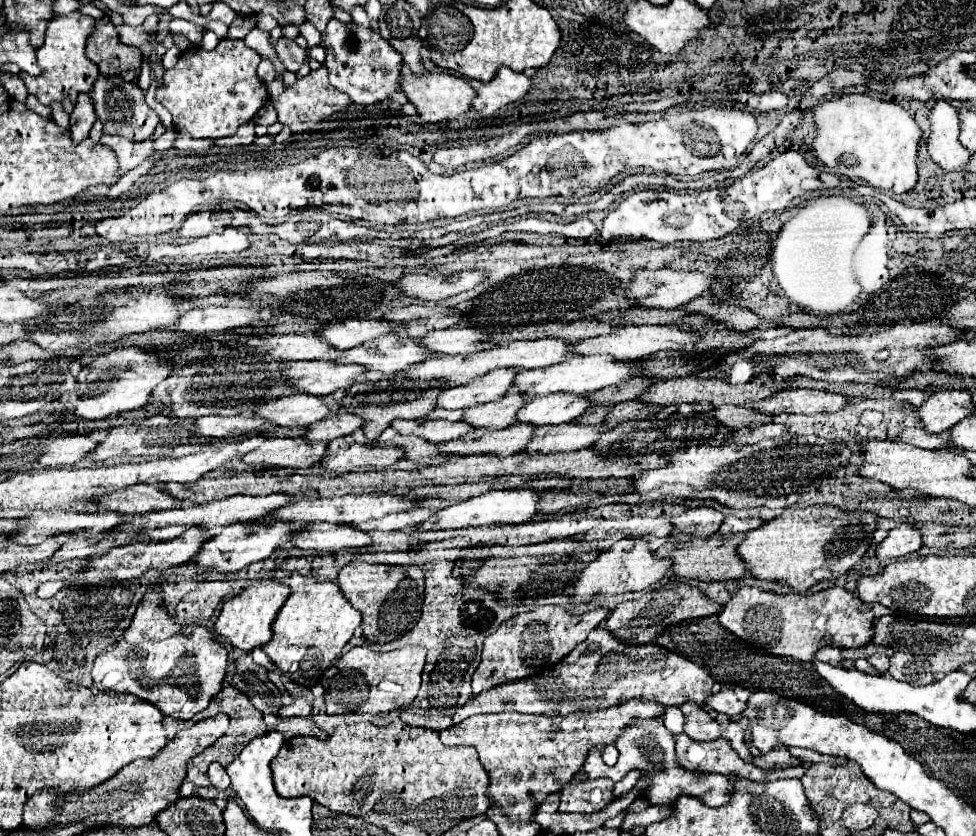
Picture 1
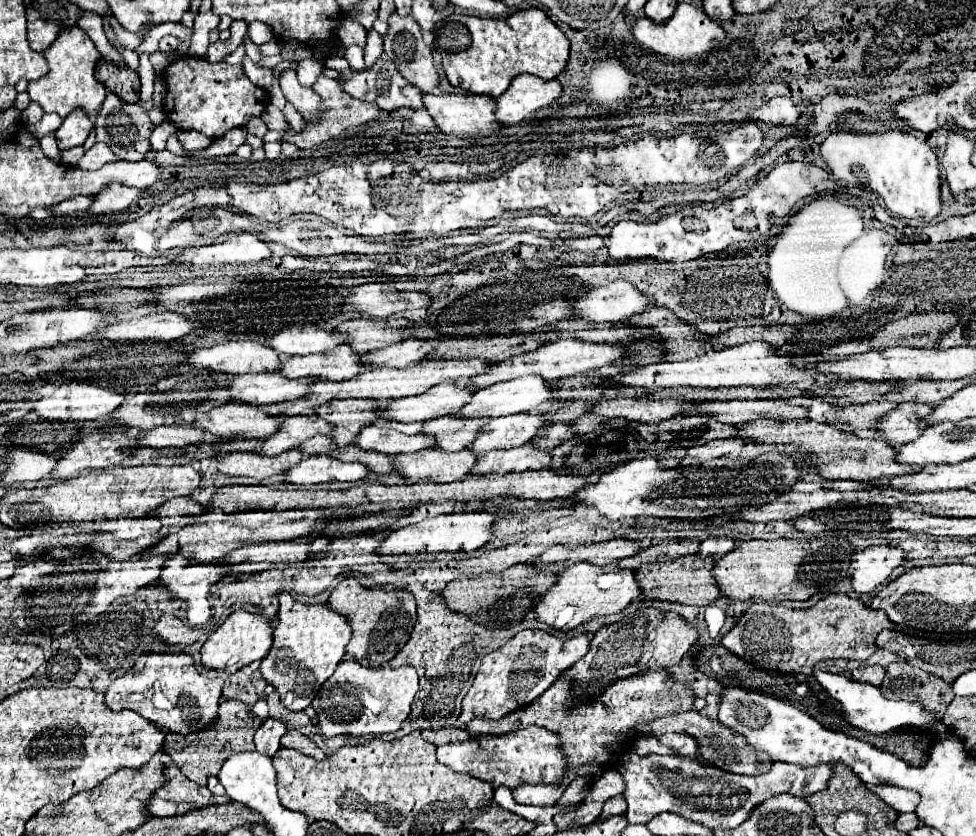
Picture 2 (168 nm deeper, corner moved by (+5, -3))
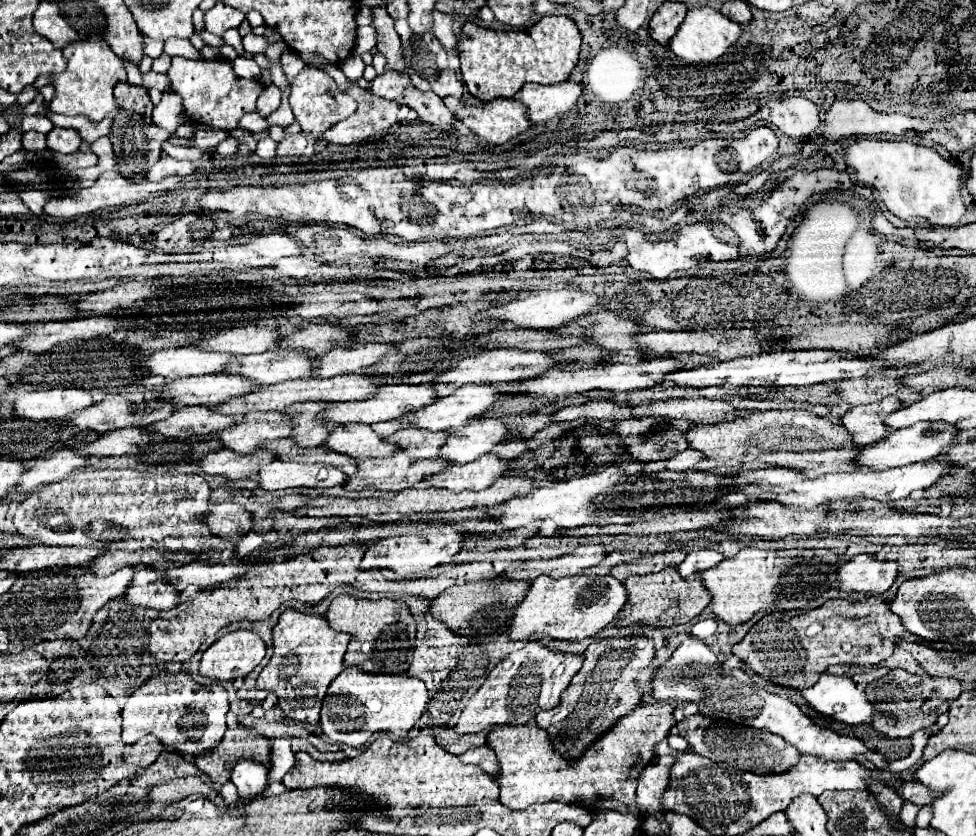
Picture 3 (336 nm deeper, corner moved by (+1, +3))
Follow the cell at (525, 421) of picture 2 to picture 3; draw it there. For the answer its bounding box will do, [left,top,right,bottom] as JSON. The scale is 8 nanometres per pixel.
[438,419,508,465]

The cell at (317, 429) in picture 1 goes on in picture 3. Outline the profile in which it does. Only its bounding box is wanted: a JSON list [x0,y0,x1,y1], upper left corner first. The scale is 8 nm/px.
[216,411,292,455]

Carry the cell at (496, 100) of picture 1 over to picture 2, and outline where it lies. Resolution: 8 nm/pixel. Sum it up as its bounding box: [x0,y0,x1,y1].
[496,75,562,125]

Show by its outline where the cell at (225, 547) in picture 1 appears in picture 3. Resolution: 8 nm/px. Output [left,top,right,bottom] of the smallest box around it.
[124,567,178,611]

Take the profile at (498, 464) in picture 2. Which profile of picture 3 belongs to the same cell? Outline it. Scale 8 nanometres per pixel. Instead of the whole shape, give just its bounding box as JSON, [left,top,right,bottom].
[426,455,510,491]

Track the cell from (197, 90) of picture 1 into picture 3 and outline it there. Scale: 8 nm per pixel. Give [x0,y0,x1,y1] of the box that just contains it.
[168,57,264,131]

